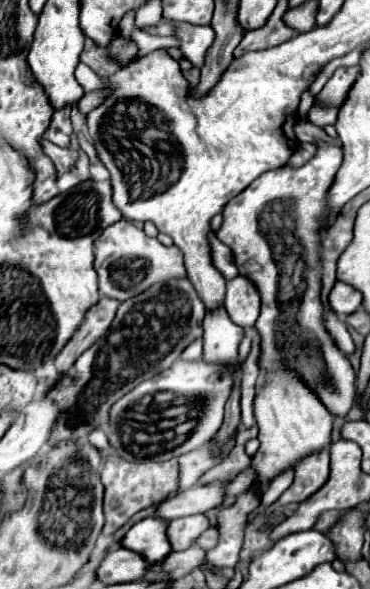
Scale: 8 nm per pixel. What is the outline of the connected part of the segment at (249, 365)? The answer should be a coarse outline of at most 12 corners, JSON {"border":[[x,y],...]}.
{"border":[[260,337],[242,364],[241,422],[254,426],[260,374]]}

